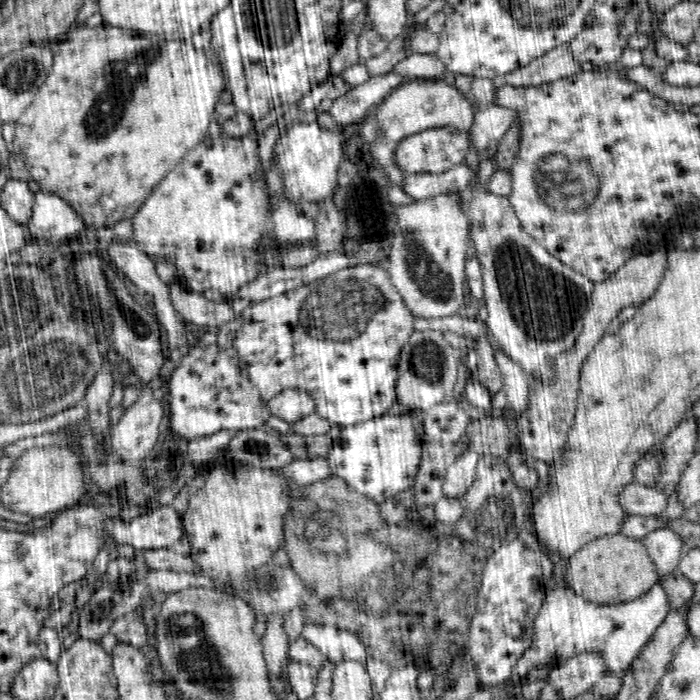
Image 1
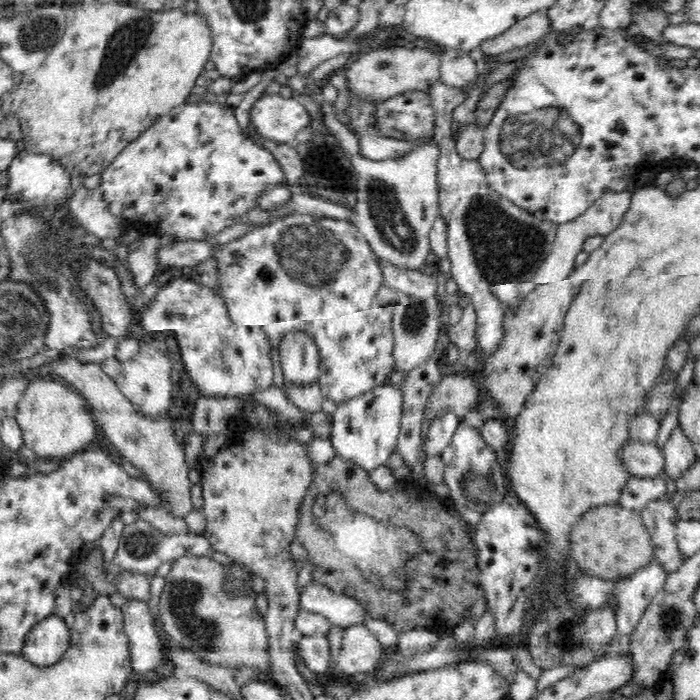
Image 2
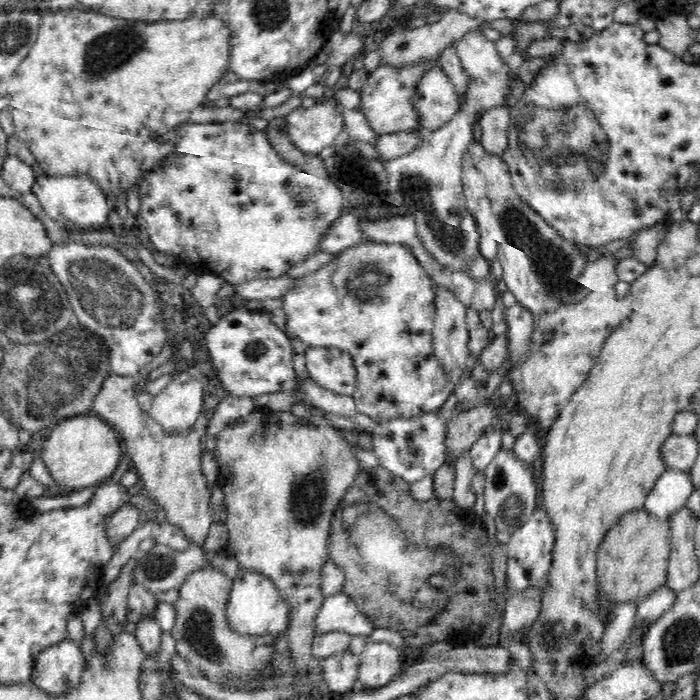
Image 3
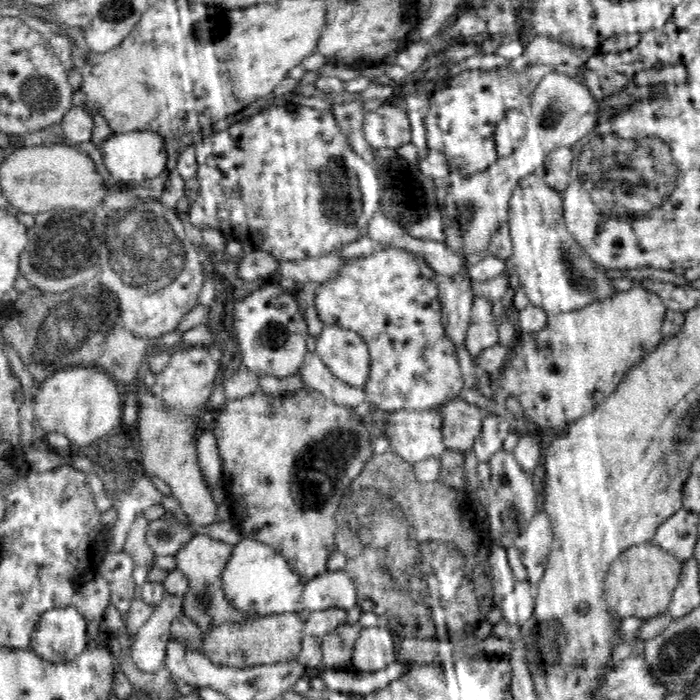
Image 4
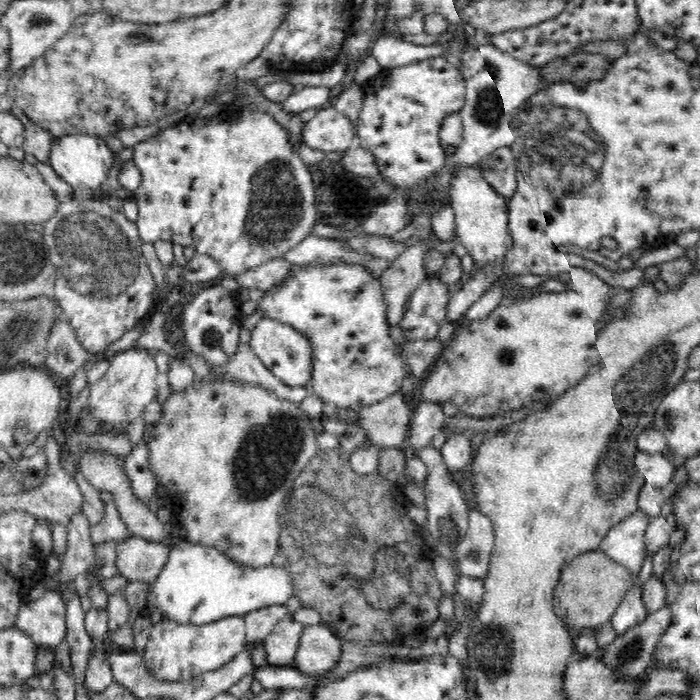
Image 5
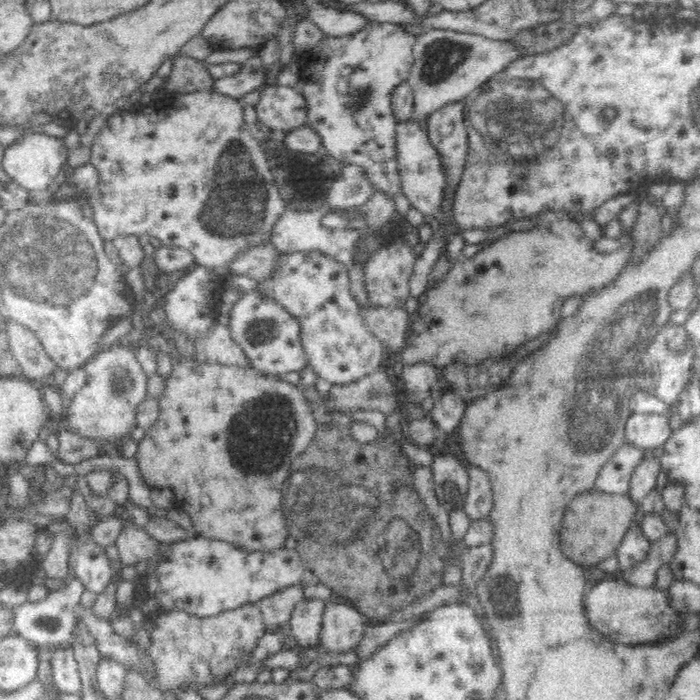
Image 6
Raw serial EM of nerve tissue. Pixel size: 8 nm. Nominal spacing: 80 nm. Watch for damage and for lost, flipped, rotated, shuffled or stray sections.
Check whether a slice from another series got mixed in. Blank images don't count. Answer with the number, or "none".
none

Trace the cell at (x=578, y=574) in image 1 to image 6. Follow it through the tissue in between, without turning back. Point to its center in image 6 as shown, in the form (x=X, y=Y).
(x=594, y=525)

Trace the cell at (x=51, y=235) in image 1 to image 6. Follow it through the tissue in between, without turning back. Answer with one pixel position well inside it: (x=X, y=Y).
(x=35, y=160)

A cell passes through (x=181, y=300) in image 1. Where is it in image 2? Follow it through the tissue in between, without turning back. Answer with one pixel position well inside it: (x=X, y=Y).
(x=183, y=253)

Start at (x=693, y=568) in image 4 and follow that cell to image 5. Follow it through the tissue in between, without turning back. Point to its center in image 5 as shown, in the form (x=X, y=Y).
(x=632, y=611)

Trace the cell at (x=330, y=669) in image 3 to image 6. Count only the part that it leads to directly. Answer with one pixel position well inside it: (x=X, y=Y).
(x=305, y=627)

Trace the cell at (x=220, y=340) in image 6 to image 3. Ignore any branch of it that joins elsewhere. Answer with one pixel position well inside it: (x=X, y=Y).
(x=323, y=399)

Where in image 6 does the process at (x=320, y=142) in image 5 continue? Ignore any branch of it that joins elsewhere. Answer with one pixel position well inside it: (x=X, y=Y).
(x=280, y=109)

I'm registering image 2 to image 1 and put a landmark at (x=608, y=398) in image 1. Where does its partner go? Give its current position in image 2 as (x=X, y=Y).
(x=591, y=324)

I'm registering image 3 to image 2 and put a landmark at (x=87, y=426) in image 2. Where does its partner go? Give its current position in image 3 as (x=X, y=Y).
(x=114, y=453)

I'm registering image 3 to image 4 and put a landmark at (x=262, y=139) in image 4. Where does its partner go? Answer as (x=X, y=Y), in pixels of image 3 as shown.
(x=212, y=175)

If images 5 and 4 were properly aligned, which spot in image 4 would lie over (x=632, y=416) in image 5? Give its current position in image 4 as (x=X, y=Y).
(x=691, y=449)

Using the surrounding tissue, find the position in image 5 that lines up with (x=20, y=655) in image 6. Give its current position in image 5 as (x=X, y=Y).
(x=15, y=660)

